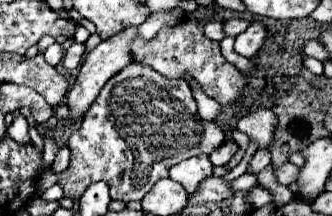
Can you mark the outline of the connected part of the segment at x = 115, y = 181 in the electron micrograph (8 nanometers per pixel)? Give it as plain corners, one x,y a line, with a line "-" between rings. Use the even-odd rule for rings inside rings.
131,64
107,80
81,126
71,134
71,164
57,184
71,200
79,200
93,182
105,182
111,200
141,200
157,180
169,176
171,166
191,156
211,154
223,140
225,134
215,122
201,120
185,80
169,80
153,68

